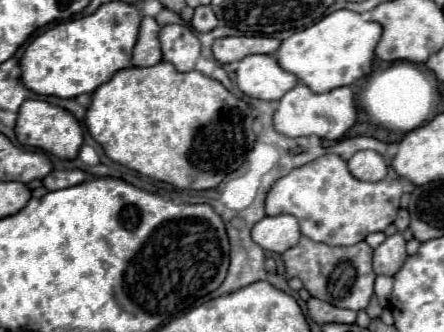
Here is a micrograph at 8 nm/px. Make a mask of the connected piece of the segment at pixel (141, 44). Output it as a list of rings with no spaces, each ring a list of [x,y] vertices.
[[[145,16],[141,22],[141,28],[139,28],[137,42],[131,50],[133,66],[153,66],[153,64],[161,62],[161,48],[159,48],[157,32],[159,32],[159,24],[153,18]]]

